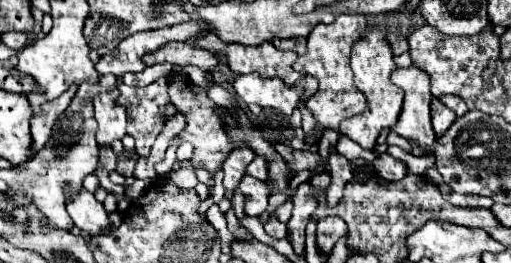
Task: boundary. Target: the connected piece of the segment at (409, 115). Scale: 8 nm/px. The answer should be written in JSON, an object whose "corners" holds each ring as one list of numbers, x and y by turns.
{"corners":[[411,66,411,68,397,68,391,80,405,92,403,110,399,114,395,128,391,130,407,140,417,142,417,146,423,148,423,154,429,156,437,140,429,116,429,102,431,102,429,76,423,70]]}

